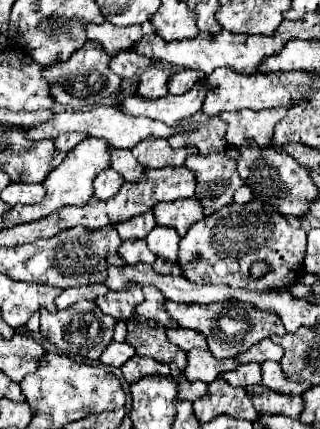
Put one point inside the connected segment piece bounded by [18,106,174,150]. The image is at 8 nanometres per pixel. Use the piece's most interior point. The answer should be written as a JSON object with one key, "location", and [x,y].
{"location":[120,130]}

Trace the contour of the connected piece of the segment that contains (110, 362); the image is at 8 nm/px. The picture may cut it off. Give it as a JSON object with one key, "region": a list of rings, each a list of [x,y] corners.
{"region":[[[110,342],[106,346],[106,350],[100,356],[100,362],[112,368],[120,368],[126,360],[130,360],[134,356],[134,348],[128,342]]]}

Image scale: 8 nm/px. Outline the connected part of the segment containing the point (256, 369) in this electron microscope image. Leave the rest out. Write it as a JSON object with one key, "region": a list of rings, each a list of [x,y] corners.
{"region":[[[240,364],[232,372],[224,372],[222,378],[232,386],[250,386],[262,382],[262,366],[260,364]]]}

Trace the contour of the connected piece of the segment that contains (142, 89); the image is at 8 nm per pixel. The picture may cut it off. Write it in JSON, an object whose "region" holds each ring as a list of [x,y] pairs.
{"region":[[[166,62],[166,67],[154,64],[154,66],[146,68],[142,78],[140,78],[138,94],[140,96],[148,96],[152,100],[166,96],[168,94],[166,80],[170,80],[170,76],[172,76],[172,70],[168,70],[168,62]]]}

